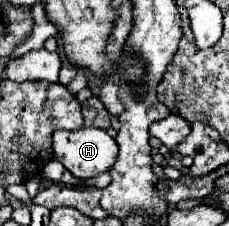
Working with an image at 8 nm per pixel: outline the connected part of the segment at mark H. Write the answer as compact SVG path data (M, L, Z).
M86 126L74 132L56 130L52 134L52 148L56 160L82 180L108 172L118 154L118 144L106 130Z

